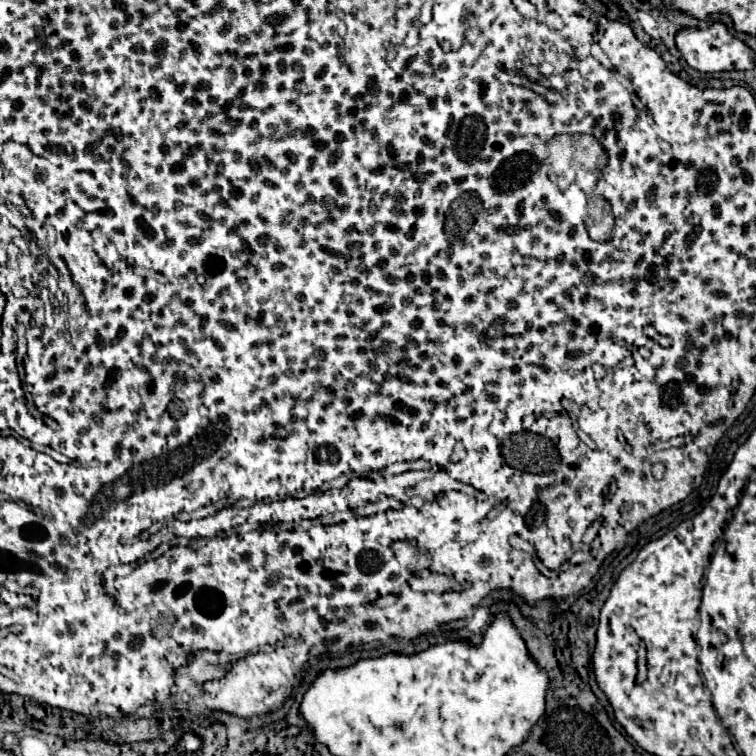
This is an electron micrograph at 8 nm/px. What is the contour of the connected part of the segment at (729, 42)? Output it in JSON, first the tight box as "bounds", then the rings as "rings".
{"bounds":[676,21,754,73],"rings":[[[714,21],[706,29],[700,29],[700,27],[680,29],[680,33],[676,33],[676,47],[692,69],[698,69],[698,71],[704,71],[704,73],[732,71],[732,69],[752,69],[754,67],[754,51],[744,41],[730,35],[728,27],[722,21]]]}

